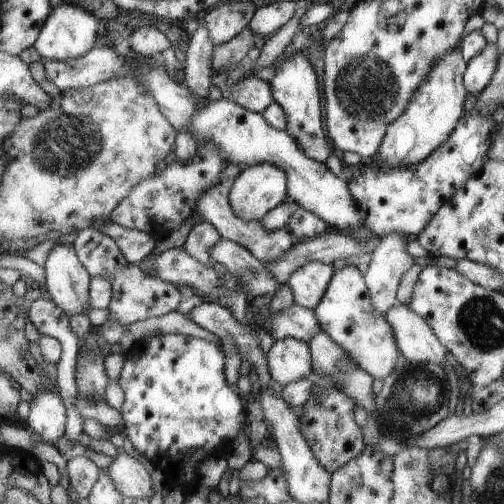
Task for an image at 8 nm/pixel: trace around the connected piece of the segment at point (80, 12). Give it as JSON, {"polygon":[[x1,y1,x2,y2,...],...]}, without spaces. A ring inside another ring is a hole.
{"polygon":[[69,3,52,8,33,44,41,61,66,61,85,54,95,42,95,26,97,26,95,17,91,11]]}

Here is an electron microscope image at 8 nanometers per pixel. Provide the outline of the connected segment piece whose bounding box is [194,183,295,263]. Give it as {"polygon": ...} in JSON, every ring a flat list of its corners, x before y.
{"polygon":[[213,183,210,188,203,191,200,197,197,197,194,202,194,210,199,215,203,216,204,220,215,227,220,238,224,238,242,247,245,247,255,258,258,258,262,263,271,262,273,259,280,257,290,249,295,243,293,234,288,228,280,228,274,231,266,231,260,221,244,221,233,214,230,209,229,201,227,200,228,189,219,183]]}

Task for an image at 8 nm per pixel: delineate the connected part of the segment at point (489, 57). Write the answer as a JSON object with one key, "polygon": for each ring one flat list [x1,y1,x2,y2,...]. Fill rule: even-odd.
{"polygon":[[486,43,484,49,466,64,462,81,467,94,477,96,489,84,496,67,495,48,495,44]]}

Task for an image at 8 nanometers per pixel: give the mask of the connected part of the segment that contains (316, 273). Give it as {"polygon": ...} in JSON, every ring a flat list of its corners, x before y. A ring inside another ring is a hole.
{"polygon":[[313,261,299,267,285,284,291,289,295,303,303,308,314,310,333,273,331,265]]}

